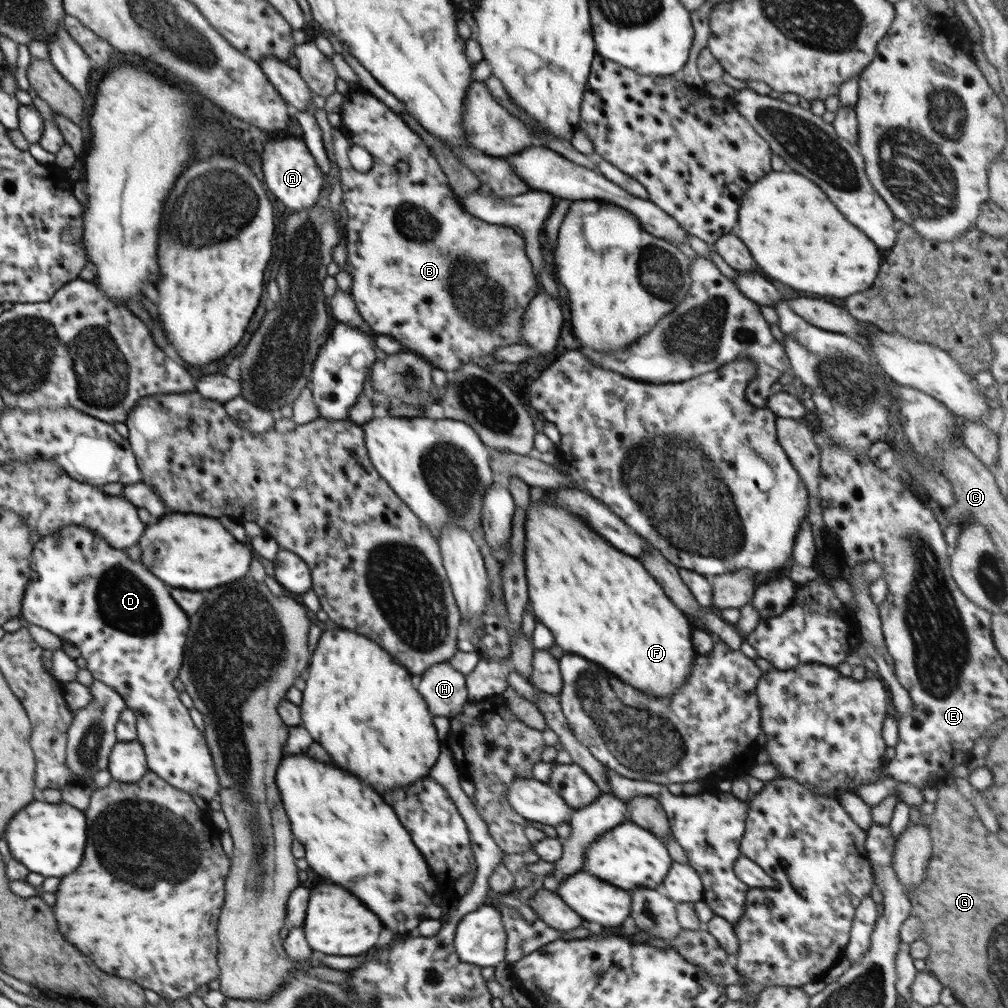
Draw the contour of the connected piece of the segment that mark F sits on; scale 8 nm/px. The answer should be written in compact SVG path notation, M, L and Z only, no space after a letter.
M532 487L530 491L524 558L528 604L534 616L550 630L555 643L566 653L600 664L652 698L675 694L687 682L696 655L692 646L694 629L687 615L672 603L636 557L626 556L607 540L604 542L604 537L588 528L583 518L559 506L548 489Z

